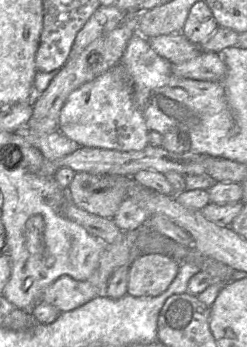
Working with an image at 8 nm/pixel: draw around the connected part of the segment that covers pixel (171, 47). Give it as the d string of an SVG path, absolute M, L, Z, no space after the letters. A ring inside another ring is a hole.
M182 33L159 35L148 39L152 49L171 64L179 64L196 57L201 49Z

